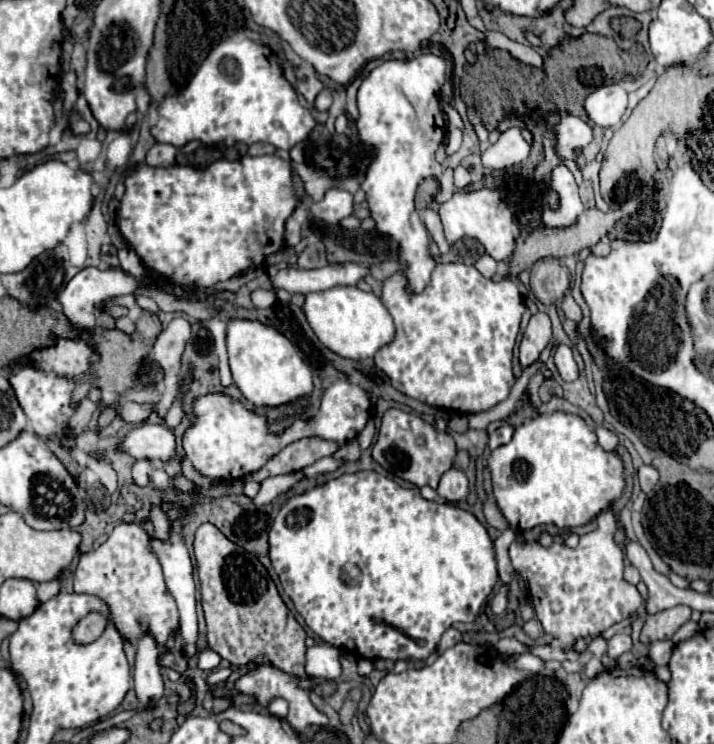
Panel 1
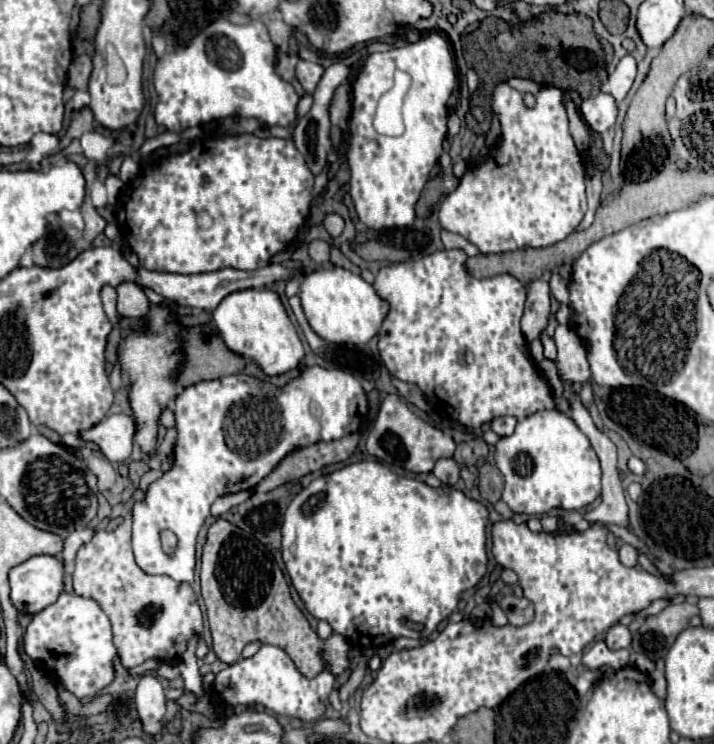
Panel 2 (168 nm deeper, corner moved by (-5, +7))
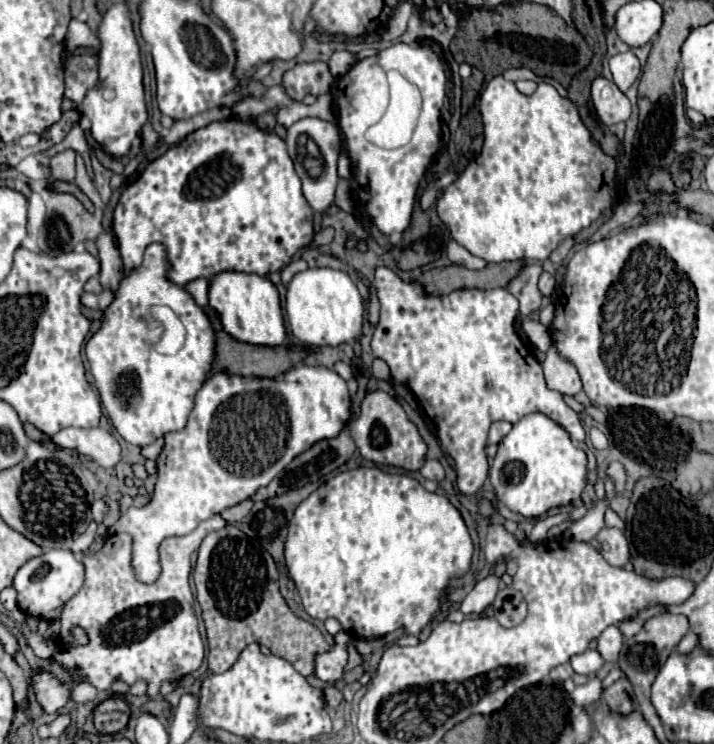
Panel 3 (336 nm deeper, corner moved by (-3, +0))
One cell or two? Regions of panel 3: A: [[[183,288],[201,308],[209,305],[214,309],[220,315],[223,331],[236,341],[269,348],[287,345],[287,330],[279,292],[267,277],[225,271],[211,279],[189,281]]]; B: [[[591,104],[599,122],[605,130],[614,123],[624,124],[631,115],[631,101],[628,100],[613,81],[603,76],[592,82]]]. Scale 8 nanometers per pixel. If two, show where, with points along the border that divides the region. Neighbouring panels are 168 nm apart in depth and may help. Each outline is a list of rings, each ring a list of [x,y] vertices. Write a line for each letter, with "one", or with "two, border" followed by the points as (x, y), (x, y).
A: two, border (209, 279), (210, 287), (207, 292), (209, 304)
B: one

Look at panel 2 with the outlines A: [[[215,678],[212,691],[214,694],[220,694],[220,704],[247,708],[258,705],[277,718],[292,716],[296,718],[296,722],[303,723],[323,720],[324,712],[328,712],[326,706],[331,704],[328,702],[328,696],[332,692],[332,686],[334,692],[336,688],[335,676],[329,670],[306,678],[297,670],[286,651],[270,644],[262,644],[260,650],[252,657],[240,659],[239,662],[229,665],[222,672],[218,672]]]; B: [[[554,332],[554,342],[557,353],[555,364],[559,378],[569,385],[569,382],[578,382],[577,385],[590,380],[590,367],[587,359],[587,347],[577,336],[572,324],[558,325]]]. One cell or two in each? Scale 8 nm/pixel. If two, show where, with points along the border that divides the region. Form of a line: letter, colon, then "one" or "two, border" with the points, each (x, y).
A: one
B: one

